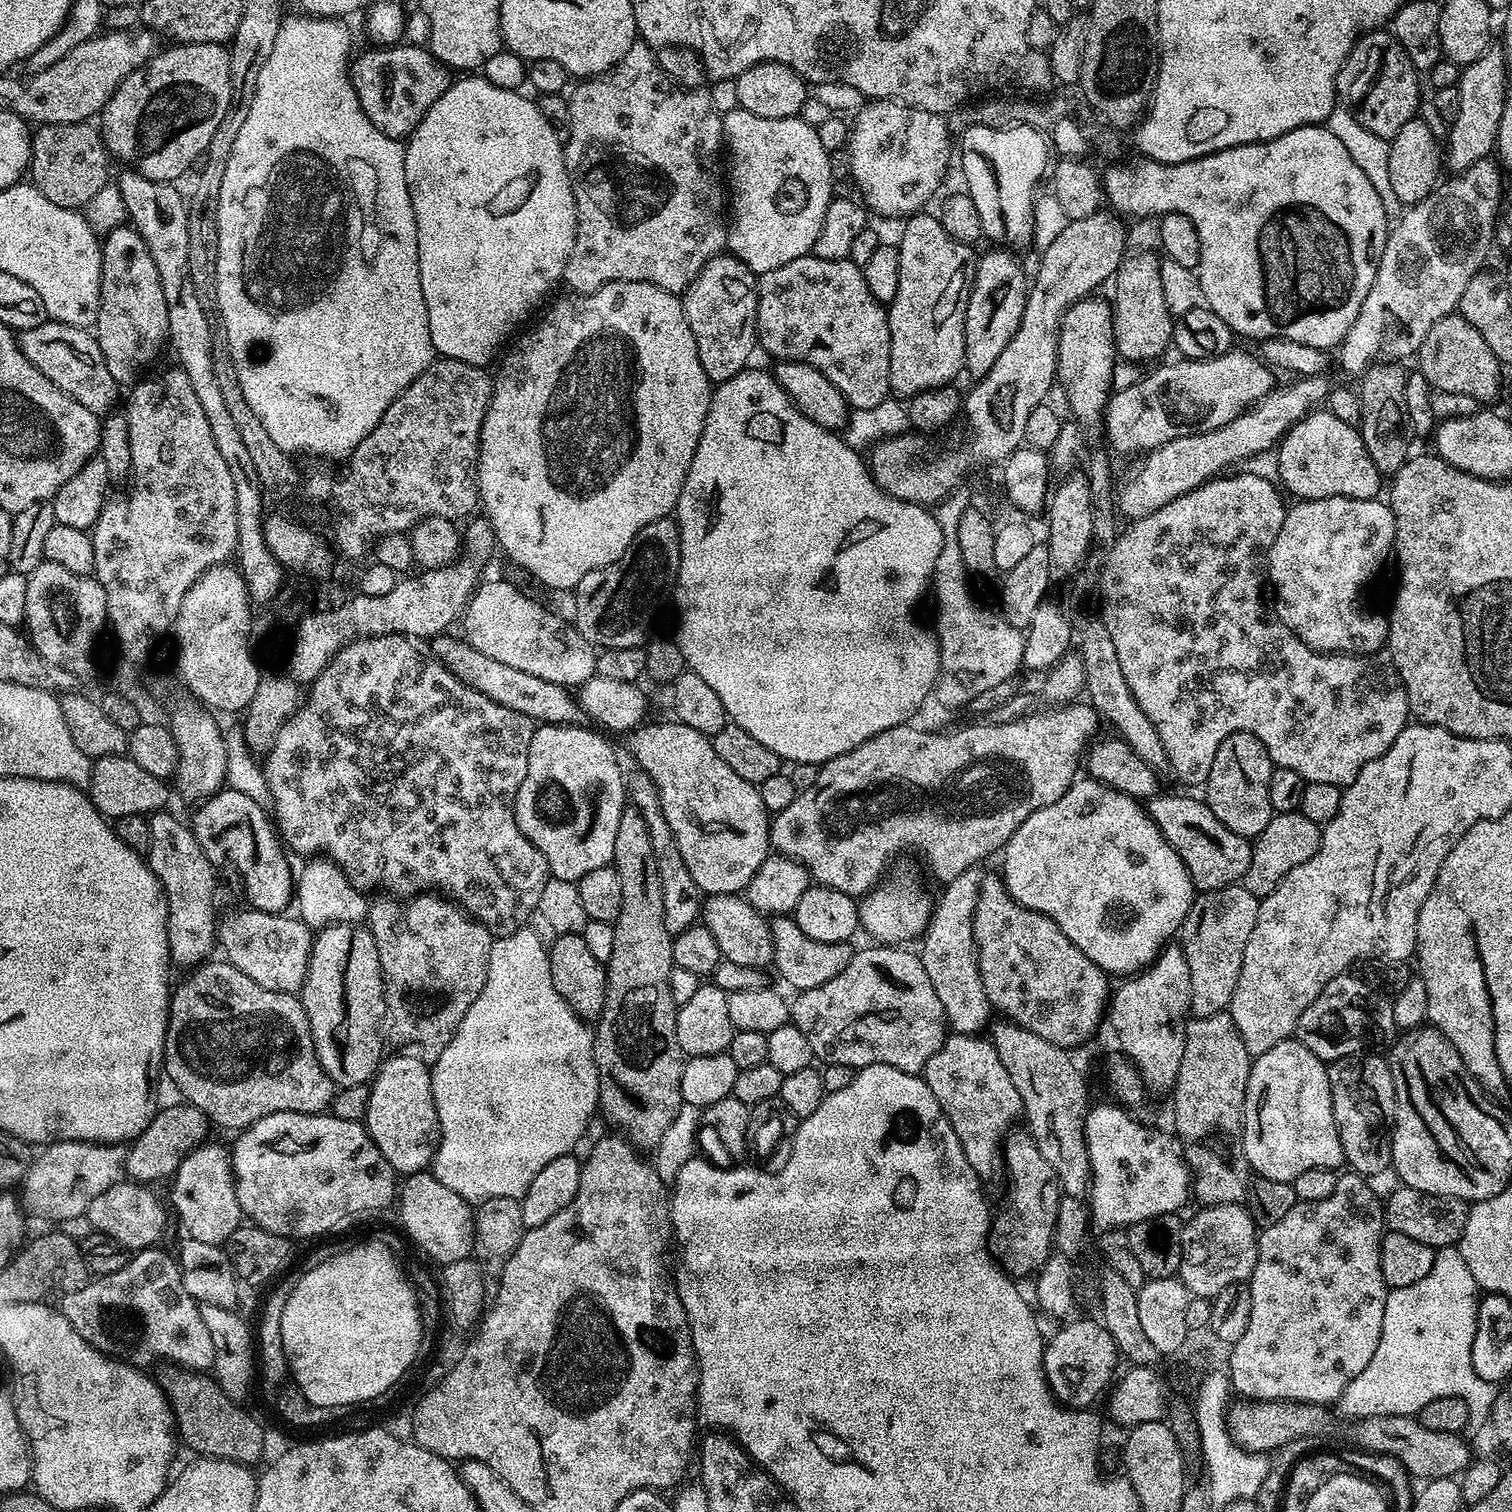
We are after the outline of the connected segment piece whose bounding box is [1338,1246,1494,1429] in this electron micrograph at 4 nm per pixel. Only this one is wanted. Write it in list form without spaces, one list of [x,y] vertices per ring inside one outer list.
[[[1456,1246],[1436,1249],[1434,1266],[1422,1282],[1414,1286],[1393,1288],[1386,1298],[1386,1314],[1382,1318],[1382,1338],[1378,1338],[1378,1350],[1374,1358],[1350,1386],[1340,1395],[1338,1409],[1344,1416],[1353,1416],[1359,1422],[1366,1416],[1410,1416],[1415,1417],[1434,1398],[1462,1398],[1468,1407],[1468,1423],[1474,1429],[1489,1423],[1494,1399],[1494,1385],[1482,1382],[1474,1374],[1474,1362],[1470,1362],[1470,1350],[1474,1346],[1476,1329],[1476,1306],[1478,1287],[1470,1274],[1465,1259]]]

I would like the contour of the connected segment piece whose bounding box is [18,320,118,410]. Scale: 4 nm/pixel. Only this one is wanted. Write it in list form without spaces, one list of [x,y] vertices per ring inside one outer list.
[[[49,320],[42,326],[23,329],[18,339],[22,354],[26,354],[28,361],[42,370],[42,374],[46,374],[46,378],[50,378],[50,382],[54,382],[58,390],[70,394],[70,398],[82,402],[82,406],[101,410],[100,408],[108,408],[115,402],[118,385],[110,370],[106,370],[106,358],[89,329]]]

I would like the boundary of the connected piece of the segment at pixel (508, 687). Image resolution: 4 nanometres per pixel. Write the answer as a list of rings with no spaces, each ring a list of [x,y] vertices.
[[[441,634],[431,639],[431,655],[440,661],[448,671],[455,674],[468,687],[486,694],[494,702],[502,706],[510,706],[520,714],[526,714],[533,722],[540,724],[574,724],[579,725],[585,719],[577,697],[572,696],[567,687],[554,682],[546,682],[546,678],[534,678],[534,674],[526,674],[526,670],[514,670],[514,666],[506,666],[482,654],[459,635]]]

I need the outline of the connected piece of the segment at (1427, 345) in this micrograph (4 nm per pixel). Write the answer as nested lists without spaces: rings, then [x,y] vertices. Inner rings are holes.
[[[1451,314],[1434,323],[1420,346],[1419,358],[1418,370],[1426,378],[1429,388],[1437,392],[1470,394],[1470,398],[1481,402],[1494,399],[1500,392],[1500,360],[1494,350],[1486,346],[1486,338],[1482,338],[1464,316]]]

